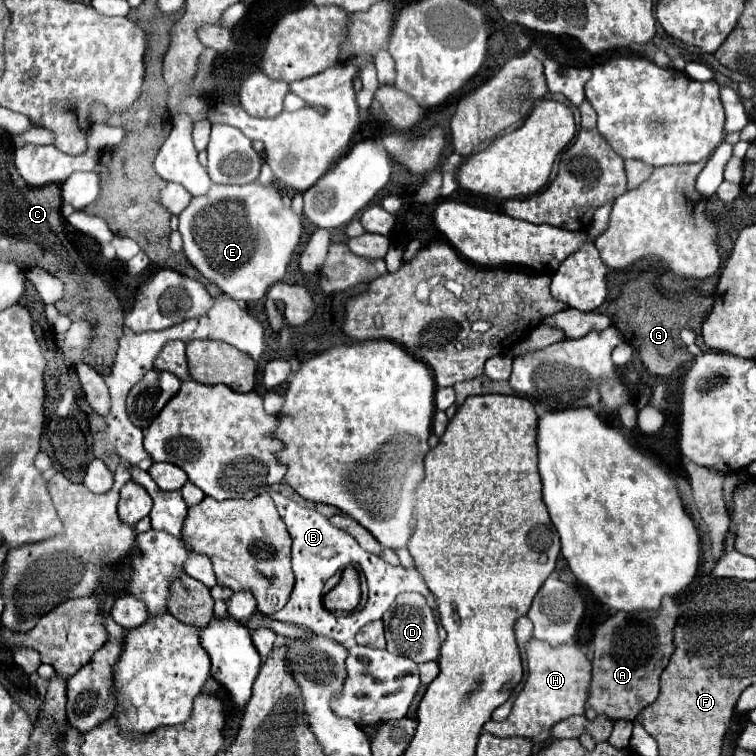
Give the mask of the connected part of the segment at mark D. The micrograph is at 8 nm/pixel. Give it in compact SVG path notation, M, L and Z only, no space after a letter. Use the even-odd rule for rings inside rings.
M399 594L399 598L391 604L387 614L383 614L383 622L385 622L387 650L391 654L409 656L417 664L439 658L441 640L437 634L437 622L435 622L433 610L427 606L427 602L421 594Z

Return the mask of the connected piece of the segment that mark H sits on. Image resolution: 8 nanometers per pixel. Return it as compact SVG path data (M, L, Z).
M533 638L527 644L527 664L529 664L529 676L513 704L509 718L503 722L491 720L483 726L483 730L499 738L523 736L533 744L539 744L551 738L551 728L557 722L569 716L585 714L585 704L589 698L589 682L591 682L591 662L575 646L567 644L551 648L549 644Z

